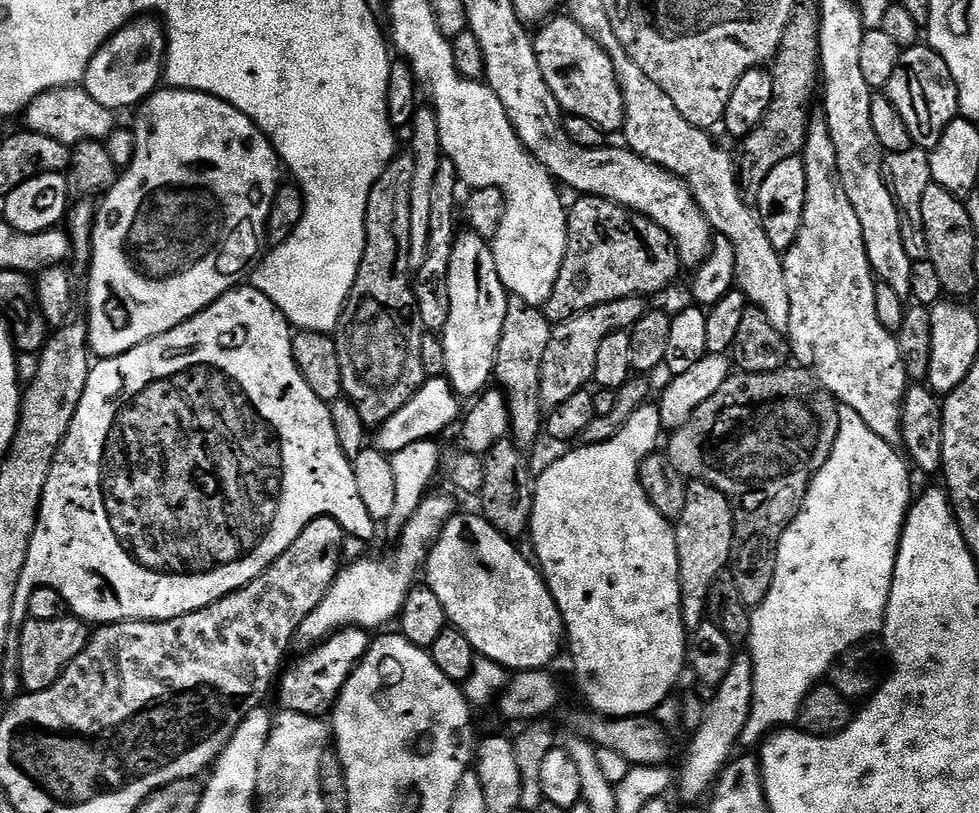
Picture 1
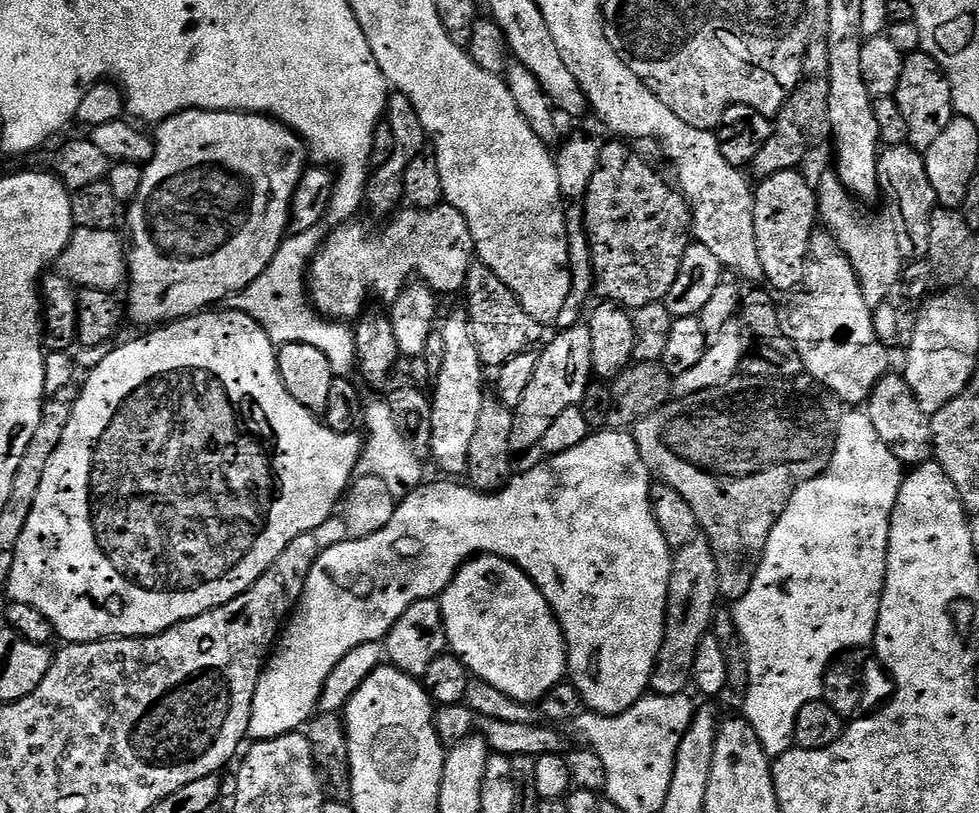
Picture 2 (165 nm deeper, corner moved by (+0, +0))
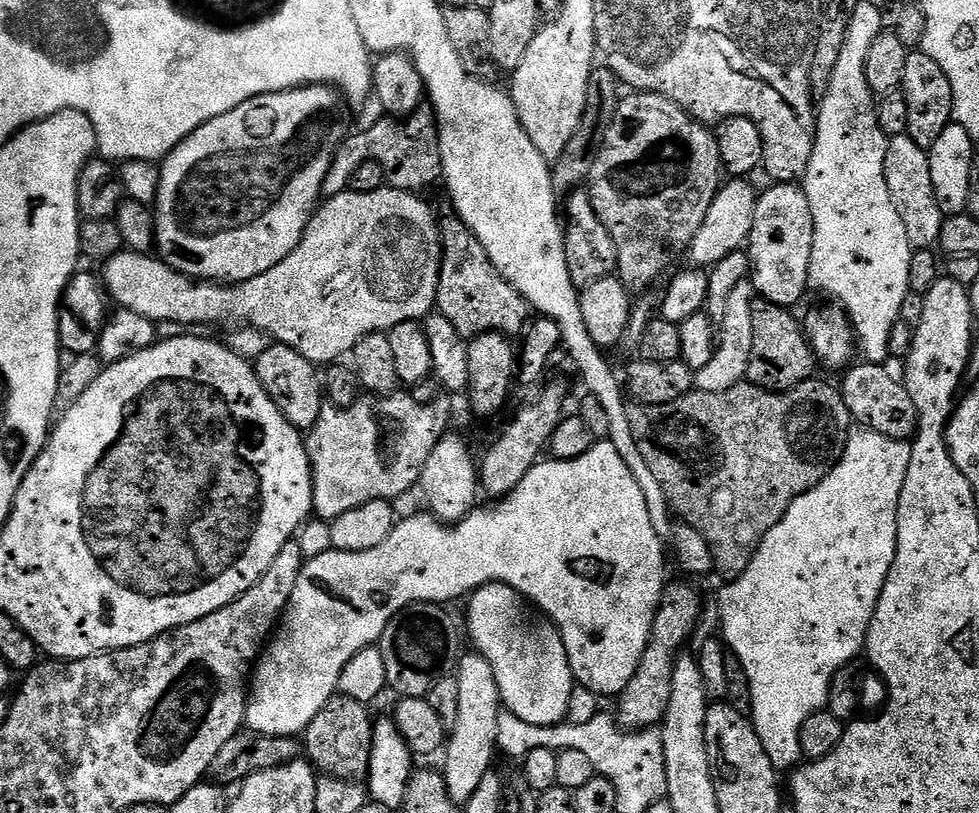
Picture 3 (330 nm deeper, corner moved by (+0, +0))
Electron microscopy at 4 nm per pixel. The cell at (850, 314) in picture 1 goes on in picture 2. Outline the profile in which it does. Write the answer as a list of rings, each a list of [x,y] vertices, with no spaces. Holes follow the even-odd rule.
[[[817,230],[812,234],[812,244],[808,247],[808,255],[810,257],[806,265],[806,275],[803,282],[802,290],[793,291],[791,294],[783,297],[782,303],[779,305],[780,321],[782,322],[782,330],[786,330],[786,338],[790,338],[790,342],[794,342],[794,346],[798,350],[798,354],[804,363],[804,372],[811,376],[813,380],[819,380],[824,387],[828,388],[835,396],[848,406],[860,406],[871,396],[874,386],[878,386],[878,382],[883,376],[889,375],[888,356],[890,349],[878,338],[878,334],[874,332],[874,318],[872,317],[871,306],[866,302],[866,298],[862,294],[862,286],[860,279],[857,278],[856,272],[852,269],[852,263],[846,258],[846,254],[840,249],[840,243],[832,237],[831,232],[827,230]]]

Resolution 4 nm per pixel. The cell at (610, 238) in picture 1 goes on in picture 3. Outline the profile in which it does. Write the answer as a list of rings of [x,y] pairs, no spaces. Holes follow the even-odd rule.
[[[633,91],[632,96],[628,96],[619,101],[615,105],[612,114],[612,124],[606,130],[606,138],[602,146],[602,154],[598,154],[598,162],[594,162],[594,170],[590,170],[588,175],[588,183],[586,191],[592,205],[594,206],[594,214],[598,214],[598,218],[602,218],[602,226],[606,226],[606,230],[610,230],[610,238],[614,238],[614,250],[618,250],[618,266],[616,271],[622,283],[624,283],[629,293],[644,292],[647,288],[652,288],[664,276],[664,271],[679,258],[680,255],[687,253],[691,249],[694,238],[698,234],[698,230],[702,226],[702,222],[706,222],[706,214],[710,210],[710,206],[714,202],[717,192],[722,187],[722,165],[720,163],[720,151],[718,150],[718,142],[715,135],[705,125],[699,124],[696,119],[686,110],[682,110],[682,106],[678,106],[674,102],[670,102],[670,98],[662,98],[653,92],[637,92]]]

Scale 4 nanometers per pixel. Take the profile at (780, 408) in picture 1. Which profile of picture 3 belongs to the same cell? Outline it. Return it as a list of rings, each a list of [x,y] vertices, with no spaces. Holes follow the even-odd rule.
[[[820,378],[802,382],[785,392],[768,392],[764,388],[747,382],[738,383],[730,390],[722,390],[721,392],[693,390],[687,392],[682,398],[665,404],[633,403],[628,409],[628,417],[630,418],[630,431],[634,433],[634,439],[638,441],[638,450],[642,453],[642,458],[646,458],[646,466],[650,466],[654,478],[658,478],[659,484],[662,485],[662,494],[666,494],[669,509],[683,523],[694,526],[694,530],[698,530],[698,534],[702,534],[702,538],[706,538],[706,542],[710,546],[715,571],[717,573],[720,571],[724,575],[725,581],[736,580],[744,573],[746,566],[750,566],[754,554],[762,546],[766,534],[771,528],[778,526],[778,522],[784,517],[786,510],[790,510],[790,506],[802,494],[806,494],[811,488],[817,488],[830,474],[830,470],[834,470],[834,466],[846,450],[848,433],[854,427],[852,415],[848,412],[841,389],[823,384]]]

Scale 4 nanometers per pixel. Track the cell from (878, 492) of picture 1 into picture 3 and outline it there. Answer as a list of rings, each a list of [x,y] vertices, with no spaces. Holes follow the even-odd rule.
[[[853,427],[848,433],[846,450],[842,458],[830,470],[830,474],[818,485],[811,488],[806,494],[802,494],[786,510],[786,514],[766,534],[762,546],[754,554],[750,566],[736,580],[727,581],[720,592],[720,628],[722,639],[727,651],[742,662],[742,670],[746,670],[746,678],[750,678],[750,690],[752,691],[752,710],[750,719],[756,728],[758,738],[762,742],[762,750],[766,750],[766,758],[778,770],[792,770],[801,763],[802,746],[800,745],[800,731],[802,722],[810,718],[810,714],[821,711],[828,703],[828,691],[832,685],[834,674],[845,664],[853,663],[856,655],[863,653],[868,638],[868,627],[874,618],[874,610],[878,606],[878,598],[882,594],[882,586],[886,586],[886,578],[890,574],[890,566],[894,566],[894,554],[896,553],[896,535],[898,534],[898,498],[902,494],[902,486],[906,482],[906,470],[910,466],[910,454],[912,446],[909,441],[886,438],[886,434],[878,434],[869,428]]]

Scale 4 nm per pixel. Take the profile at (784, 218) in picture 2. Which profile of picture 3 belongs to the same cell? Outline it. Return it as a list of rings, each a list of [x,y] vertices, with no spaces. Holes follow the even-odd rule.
[[[776,182],[768,188],[765,192],[761,191],[756,197],[756,209],[754,210],[754,222],[752,223],[752,232],[748,235],[748,242],[746,245],[746,251],[750,261],[750,279],[753,289],[763,299],[774,302],[775,304],[783,304],[785,306],[793,306],[804,296],[804,291],[809,291],[810,285],[808,282],[808,271],[810,270],[810,254],[812,253],[812,247],[814,246],[814,214],[810,214],[810,202],[806,198],[803,187],[796,182]]]

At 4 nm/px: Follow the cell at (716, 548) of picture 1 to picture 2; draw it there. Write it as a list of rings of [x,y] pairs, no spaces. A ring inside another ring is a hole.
[[[698,538],[686,546],[675,549],[672,557],[672,573],[668,587],[668,617],[662,638],[662,650],[656,659],[651,691],[658,696],[687,693],[694,674],[694,658],[698,654],[698,642],[709,635],[718,611],[716,600],[721,599],[716,555],[707,539]]]

